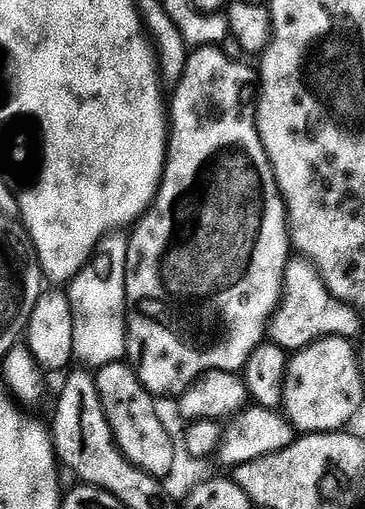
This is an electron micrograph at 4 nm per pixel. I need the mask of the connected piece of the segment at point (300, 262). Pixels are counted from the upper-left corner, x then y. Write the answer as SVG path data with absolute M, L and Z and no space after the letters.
M292 257L284 270L280 303L267 323L266 335L271 342L284 348L285 352L295 353L319 339L333 338L337 334L336 327L347 321L347 313L349 314L345 304L328 294L326 285L320 282L316 268L303 257Z

